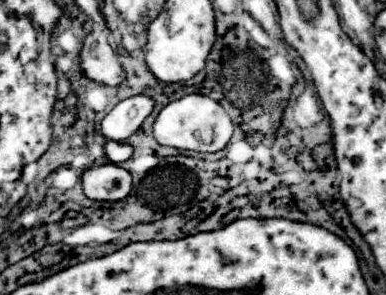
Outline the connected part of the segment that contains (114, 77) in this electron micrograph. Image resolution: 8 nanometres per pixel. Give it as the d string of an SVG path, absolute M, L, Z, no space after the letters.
M95 30L85 38L81 52L81 68L87 78L105 84L119 86L123 80L123 68L117 60L117 54L107 42L107 30Z

